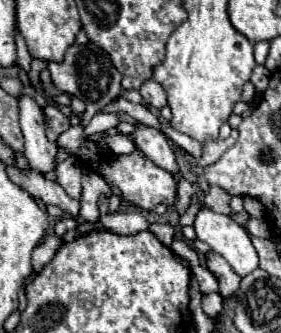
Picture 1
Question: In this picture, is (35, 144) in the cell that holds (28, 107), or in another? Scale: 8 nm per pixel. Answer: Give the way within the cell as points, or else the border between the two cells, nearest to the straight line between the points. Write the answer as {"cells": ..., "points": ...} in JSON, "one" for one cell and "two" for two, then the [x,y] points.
{"cells":"one","points":[[30,126]]}

